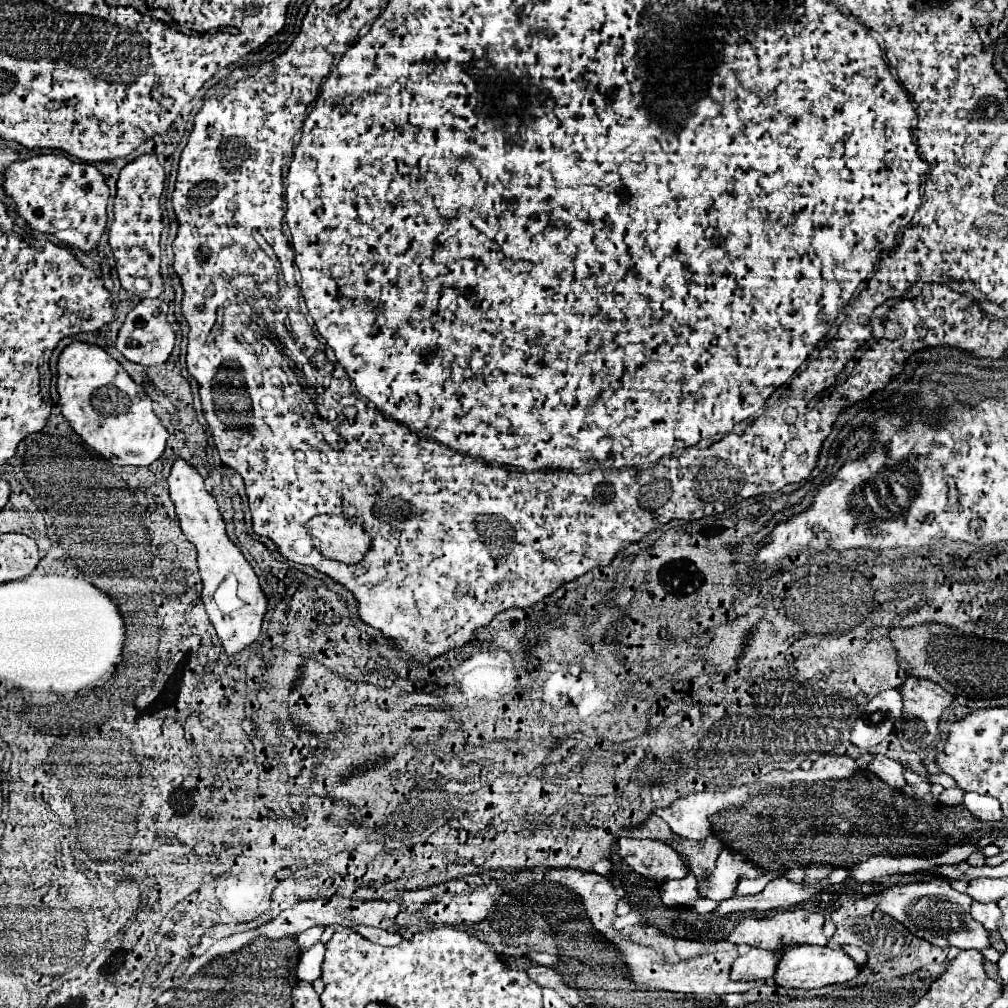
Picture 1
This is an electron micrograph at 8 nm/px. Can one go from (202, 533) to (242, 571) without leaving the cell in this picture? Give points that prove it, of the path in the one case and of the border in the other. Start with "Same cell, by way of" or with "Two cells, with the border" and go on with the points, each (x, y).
Same cell, by way of (221, 556)

